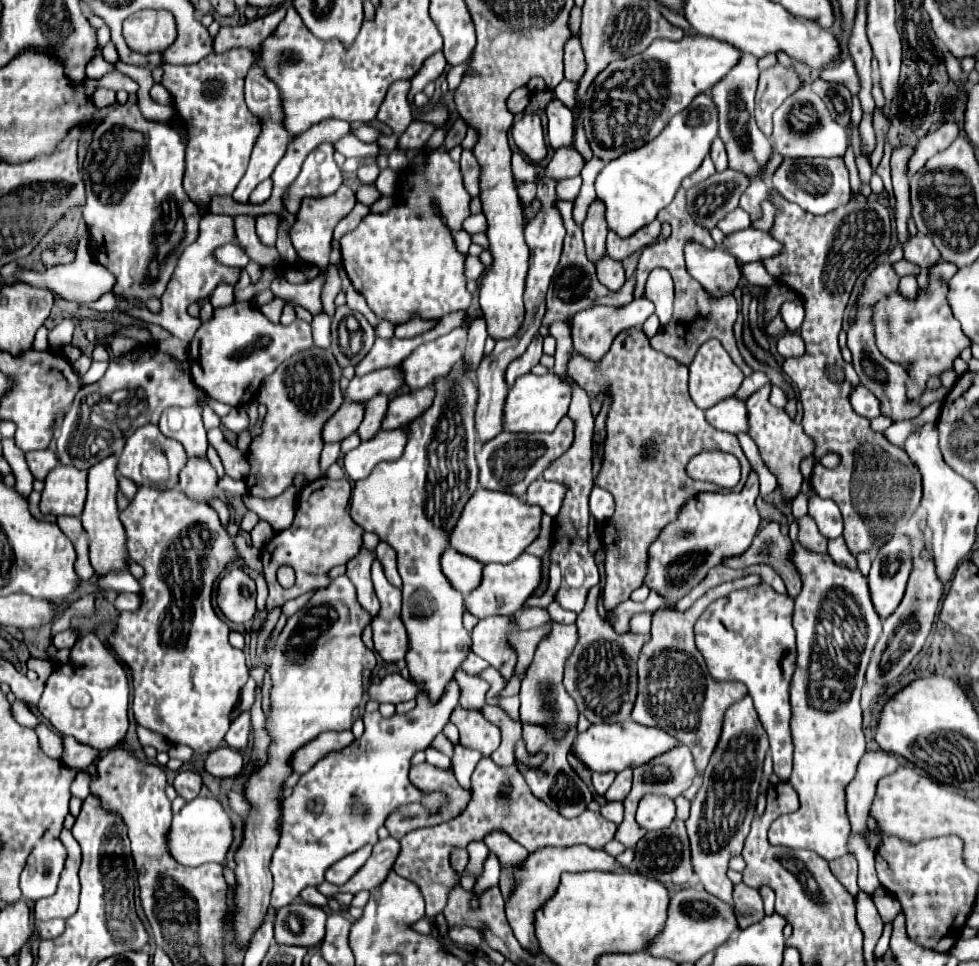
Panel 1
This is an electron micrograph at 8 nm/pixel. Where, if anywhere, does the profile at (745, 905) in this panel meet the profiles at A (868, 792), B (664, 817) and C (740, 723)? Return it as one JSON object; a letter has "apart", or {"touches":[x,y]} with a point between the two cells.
{"A":"apart","B":"apart","C":{"touches":[732,897]}}

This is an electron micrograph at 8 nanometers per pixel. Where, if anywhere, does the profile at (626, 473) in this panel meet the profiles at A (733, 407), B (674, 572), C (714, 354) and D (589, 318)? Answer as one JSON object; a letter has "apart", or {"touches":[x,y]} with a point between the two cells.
{"A":{"touches":[714,426]},"B":{"touches":[669,522]},"C":{"touches":[689,394]},"D":{"touches":[607,352]}}

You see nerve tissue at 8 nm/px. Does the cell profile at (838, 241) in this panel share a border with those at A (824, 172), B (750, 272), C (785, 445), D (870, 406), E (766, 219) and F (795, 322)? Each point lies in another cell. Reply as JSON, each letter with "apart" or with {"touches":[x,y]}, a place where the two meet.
{"A":{"touches":[803,208]},"B":{"touches":[767,272]},"C":{"touches":[807,437]},"D":{"touches":[851,406]},"E":{"touches":[774,214]},"F":{"touches":[803,318]}}

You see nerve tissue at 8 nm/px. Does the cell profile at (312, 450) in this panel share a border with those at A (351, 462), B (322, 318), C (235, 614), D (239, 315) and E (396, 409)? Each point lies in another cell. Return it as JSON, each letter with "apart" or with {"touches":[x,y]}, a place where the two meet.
{"A":"apart","B":{"touches":[321,347]},"C":"apart","D":{"touches":[278,366]},"E":"apart"}

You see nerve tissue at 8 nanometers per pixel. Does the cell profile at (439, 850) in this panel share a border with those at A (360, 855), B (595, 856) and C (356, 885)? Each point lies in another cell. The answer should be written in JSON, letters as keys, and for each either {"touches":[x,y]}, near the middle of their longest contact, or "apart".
{"A":"apart","B":{"touches":[567,845]},"C":{"touches":[396,855]}}

